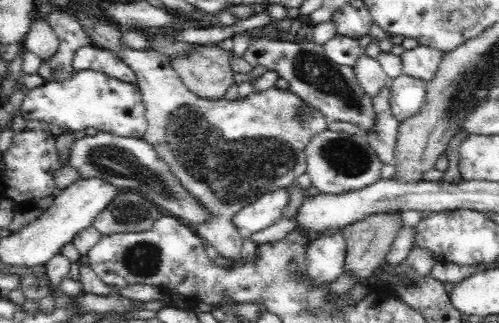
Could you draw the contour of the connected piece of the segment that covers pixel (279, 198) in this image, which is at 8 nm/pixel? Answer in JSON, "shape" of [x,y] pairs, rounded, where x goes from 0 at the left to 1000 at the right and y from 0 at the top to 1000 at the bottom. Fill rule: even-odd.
{"shape":[[[557,582],[529,601],[507,632],[493,638],[467,672],[467,697],[485,737],[549,697],[581,632],[583,594],[577,582]]]}

